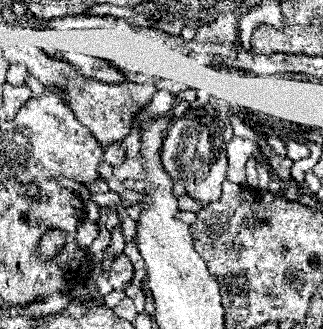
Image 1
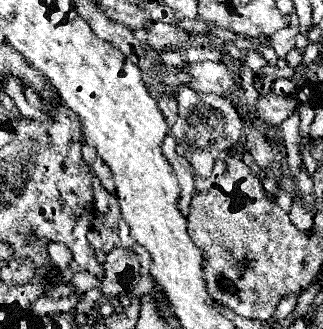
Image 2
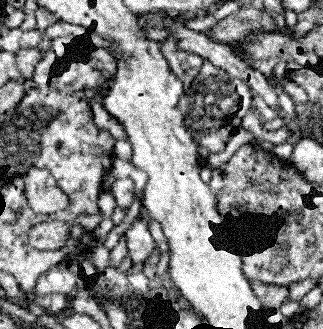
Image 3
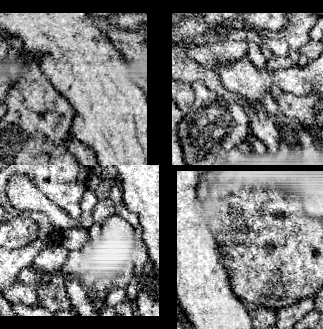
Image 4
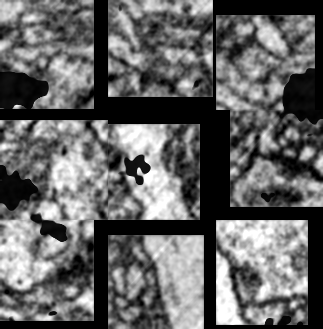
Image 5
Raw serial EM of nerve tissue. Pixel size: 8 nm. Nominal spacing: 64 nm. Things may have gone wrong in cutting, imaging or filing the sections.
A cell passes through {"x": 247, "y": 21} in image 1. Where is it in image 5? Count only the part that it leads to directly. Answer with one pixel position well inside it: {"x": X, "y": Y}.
{"x": 267, "y": 33}

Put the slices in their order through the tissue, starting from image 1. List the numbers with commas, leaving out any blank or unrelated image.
1, 5, 3, 4, 2

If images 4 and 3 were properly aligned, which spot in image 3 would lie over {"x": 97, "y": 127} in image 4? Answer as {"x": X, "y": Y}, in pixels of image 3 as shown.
{"x": 127, "y": 101}

